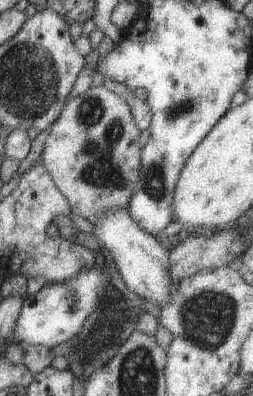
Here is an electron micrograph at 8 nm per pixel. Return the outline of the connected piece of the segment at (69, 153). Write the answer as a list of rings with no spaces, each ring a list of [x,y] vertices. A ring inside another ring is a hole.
[[[90,86],[84,94],[74,96],[64,104],[46,136],[42,162],[54,185],[69,203],[72,213],[79,214],[93,225],[106,209],[127,209],[131,187],[139,177],[139,133],[124,100],[103,86]]]

